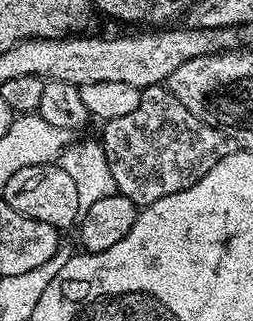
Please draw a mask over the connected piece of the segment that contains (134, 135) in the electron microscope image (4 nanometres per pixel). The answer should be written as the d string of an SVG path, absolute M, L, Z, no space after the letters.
M165 86L144 87L141 93L140 105L132 113L124 113L124 117L105 120L106 128L100 134L117 194L131 199L139 209L196 185L212 165L232 150L231 140L218 128L200 121L200 117L192 117Z

